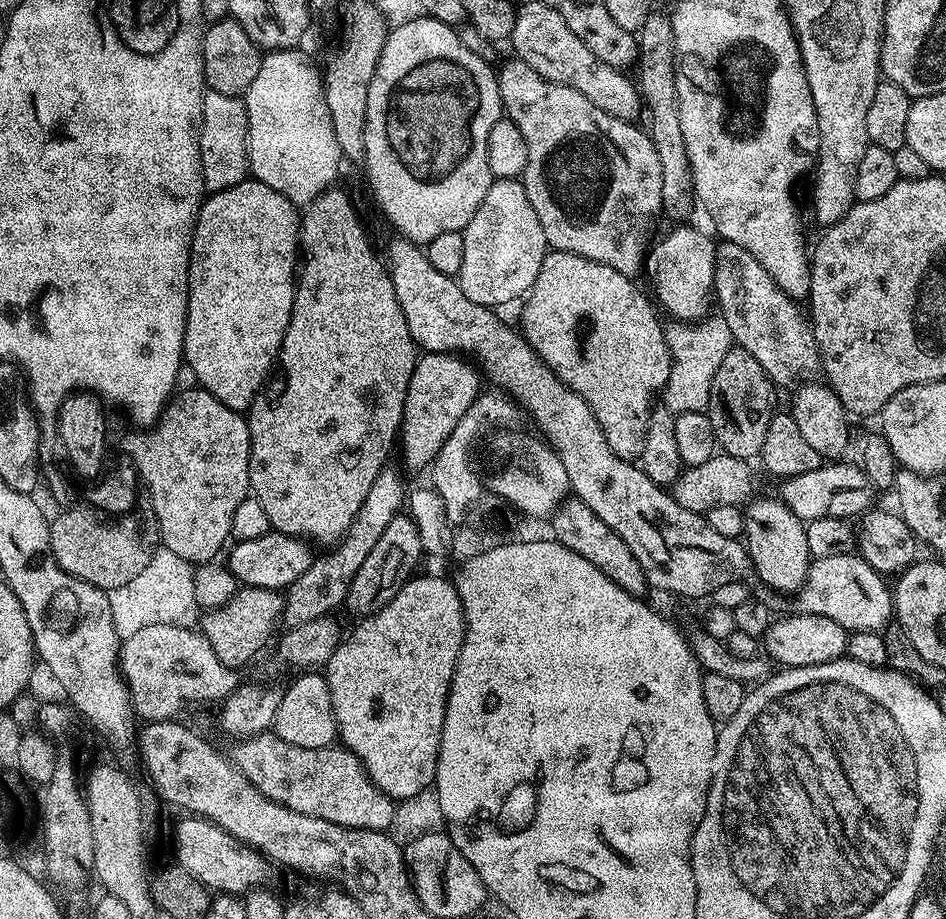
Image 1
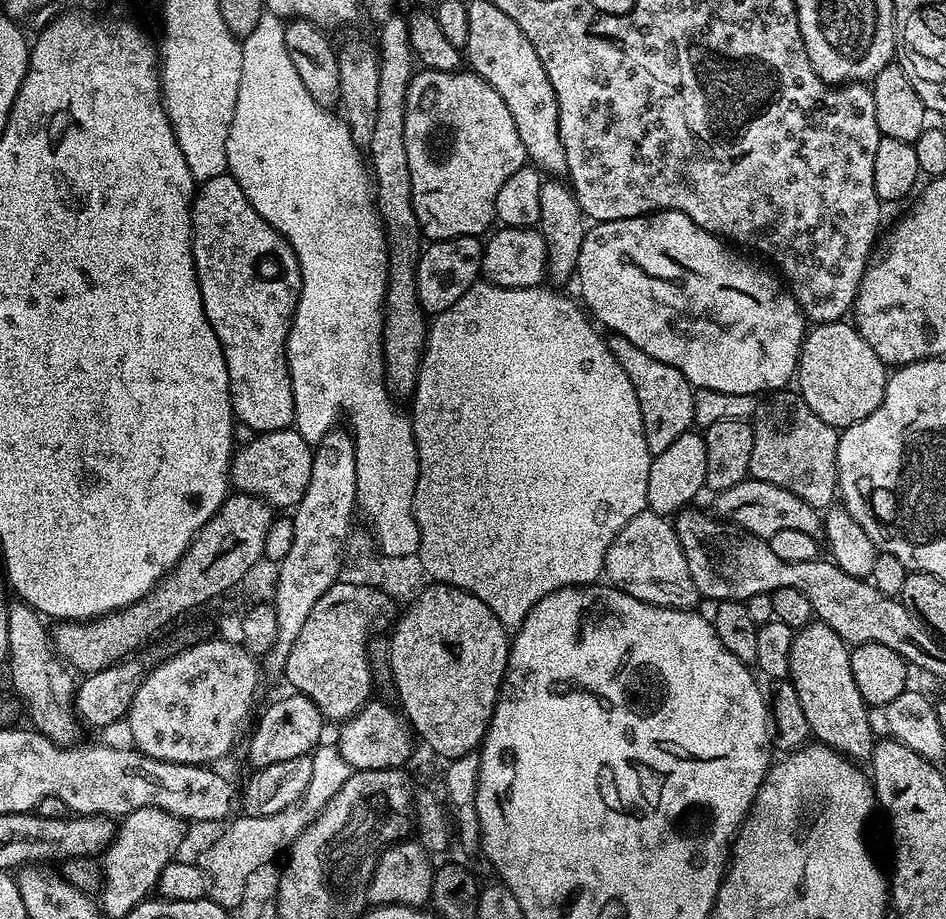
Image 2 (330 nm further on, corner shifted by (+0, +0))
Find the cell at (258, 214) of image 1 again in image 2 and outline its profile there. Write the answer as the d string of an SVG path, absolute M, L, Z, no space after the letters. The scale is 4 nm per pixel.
M231 174L203 181L192 197L192 257L196 263L196 277L200 283L204 313L214 334L218 334L218 342L222 346L226 358L230 378L230 394L232 395L232 411L235 419L246 422L246 426L254 426L254 430L258 434L292 428L296 415L294 414L294 394L290 386L290 370L288 369L288 331L292 325L292 315L296 312L300 297L298 258L292 247L284 241L284 235L268 225L262 218L262 214L258 214L258 210L254 210L254 206L250 206L246 194L242 194L242 186L238 186L238 182Z

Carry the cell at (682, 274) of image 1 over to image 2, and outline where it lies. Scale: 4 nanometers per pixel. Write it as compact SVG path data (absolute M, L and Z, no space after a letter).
M654 212L625 220L601 220L593 223L585 231L582 238L582 250L578 254L576 263L576 276L580 280L580 296L583 307L590 313L591 319L597 325L605 324L609 333L626 338L638 346L650 358L658 358L658 362L666 362L674 366L684 377L689 380L693 389L706 391L721 391L722 394L752 395L759 397L763 394L772 394L777 390L784 390L793 383L796 375L796 365L800 363L800 347L804 345L806 335L806 317L800 310L791 291L775 275L771 276L760 264L739 256L721 237L702 230L694 218L686 218L681 212Z

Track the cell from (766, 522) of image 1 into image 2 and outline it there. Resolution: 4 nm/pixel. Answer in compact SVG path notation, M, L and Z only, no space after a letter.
M819 622L808 624L792 637L788 676L798 690L798 702L802 702L812 736L841 756L856 762L867 761L872 755L874 737L870 730L869 705L858 694L858 686L854 686L849 645L830 626Z

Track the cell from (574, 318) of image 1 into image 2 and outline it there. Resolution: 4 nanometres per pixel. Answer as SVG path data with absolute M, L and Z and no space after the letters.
M615 334L609 335L607 341L614 358L618 358L630 382L634 382L634 390L638 394L642 422L646 430L646 446L650 446L653 456L662 454L662 450L666 450L666 446L670 446L674 438L678 438L693 427L695 418L693 386L684 375L674 370L674 366L666 362L658 362L658 358L650 358L650 354L638 350L634 342Z

